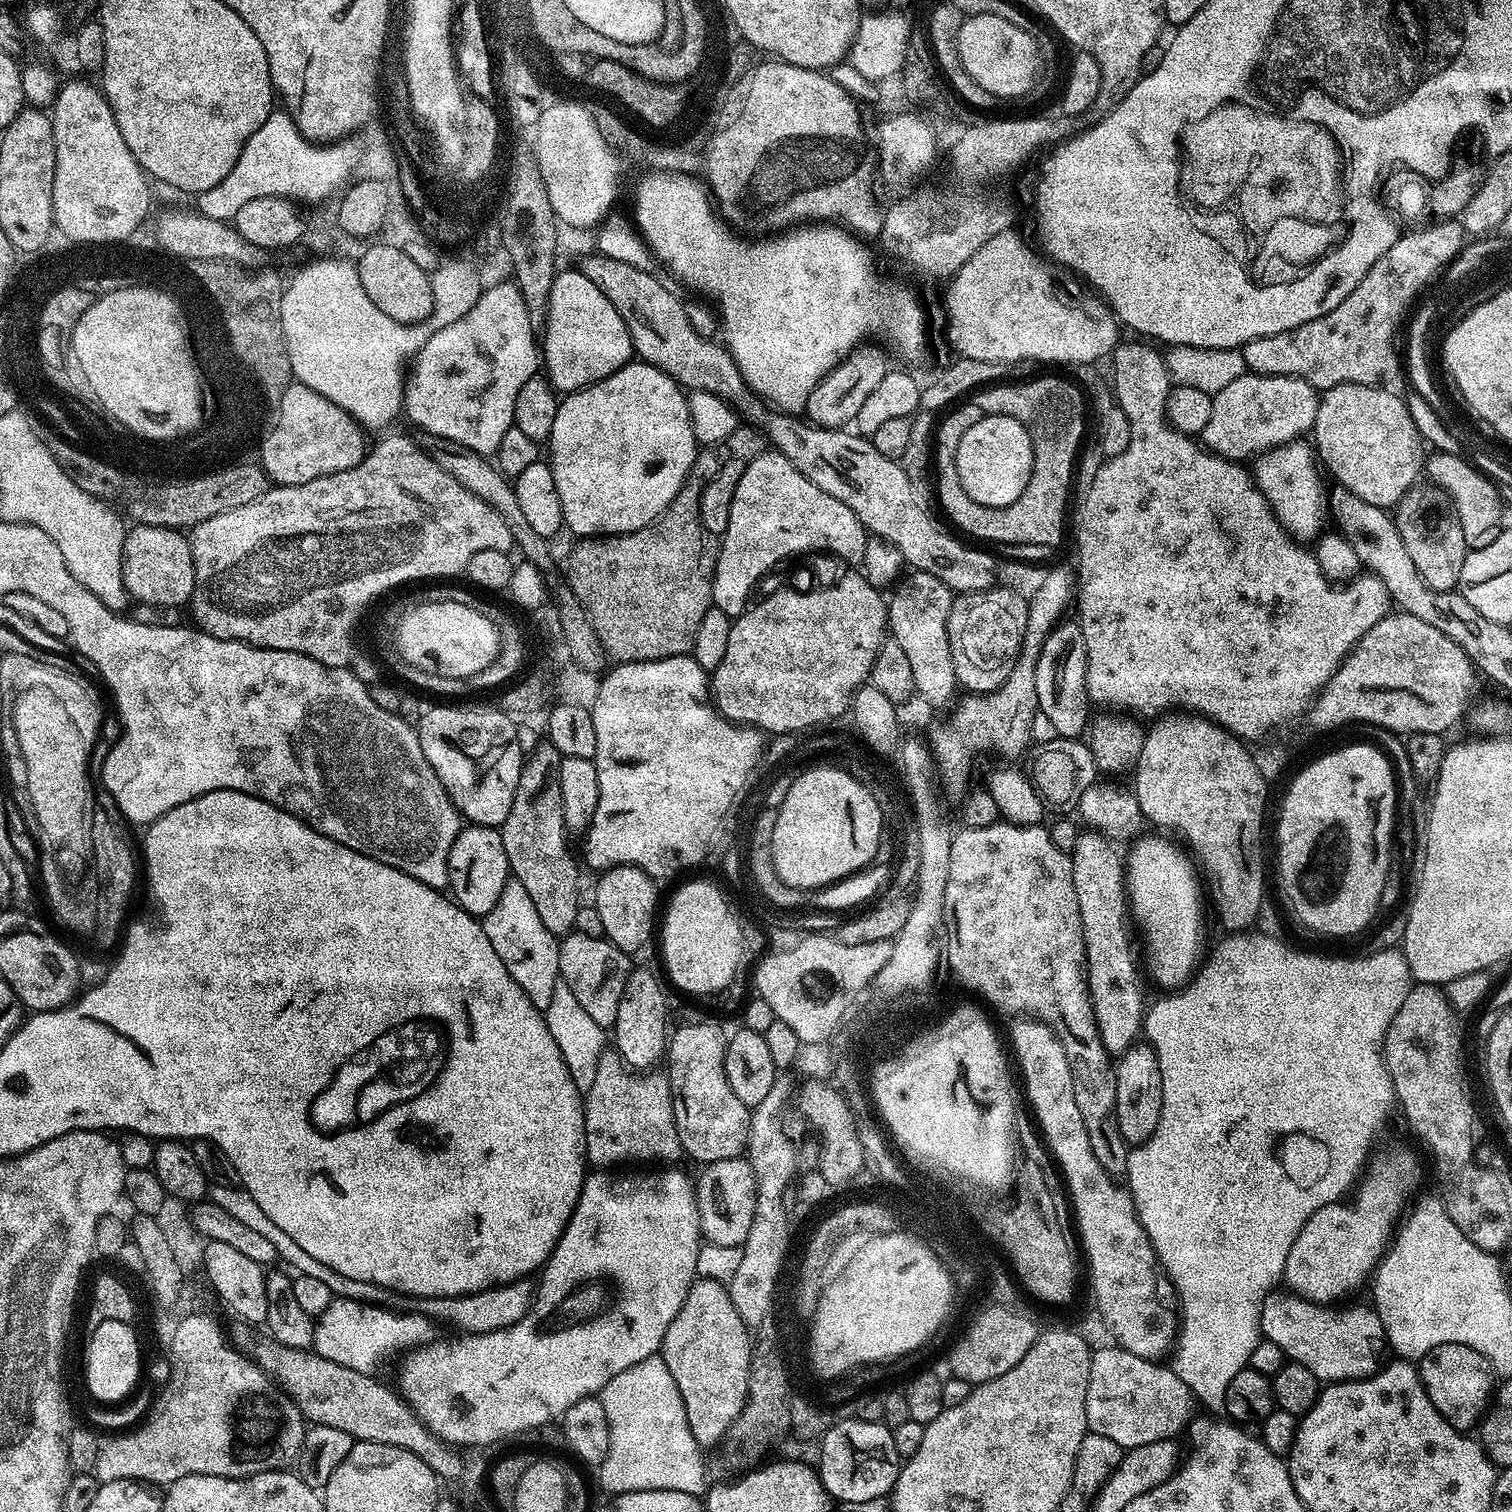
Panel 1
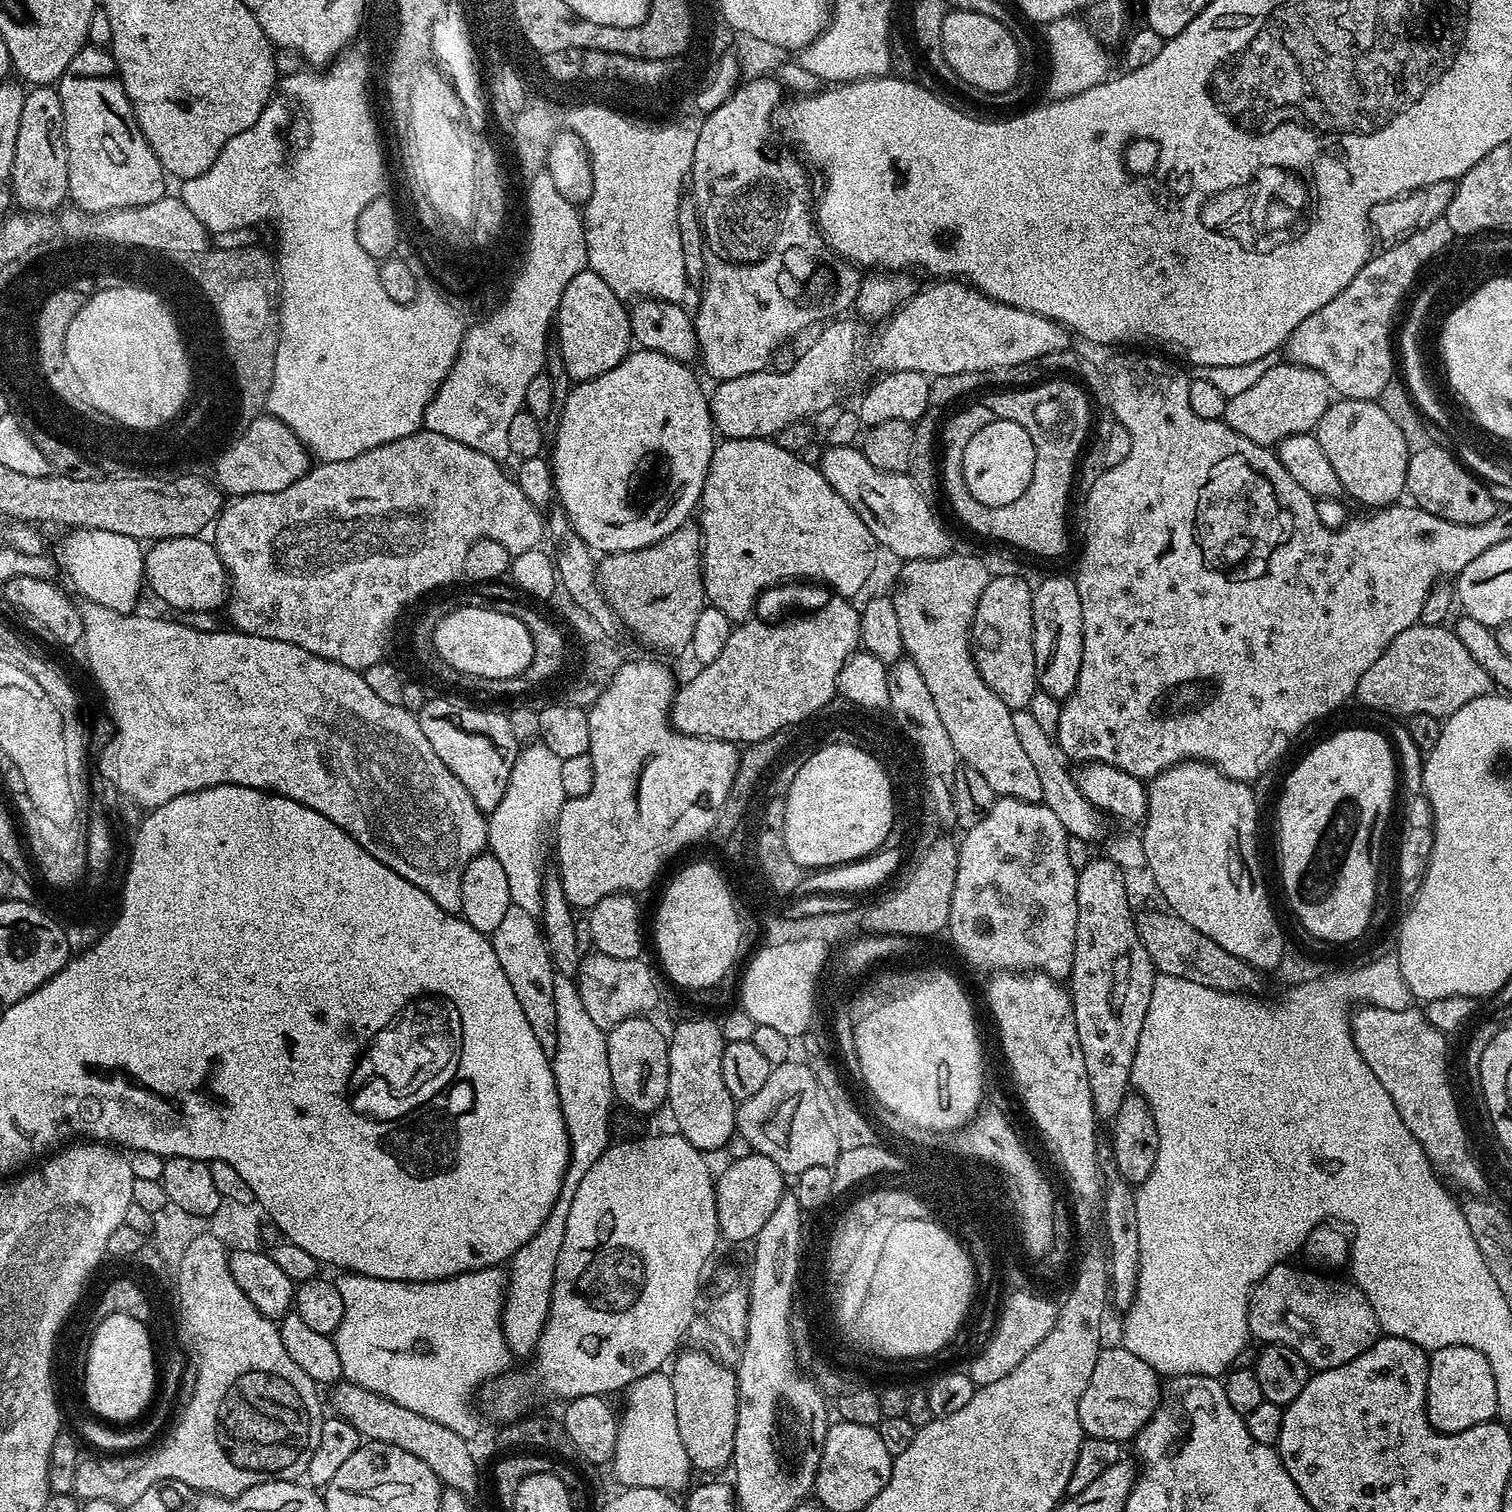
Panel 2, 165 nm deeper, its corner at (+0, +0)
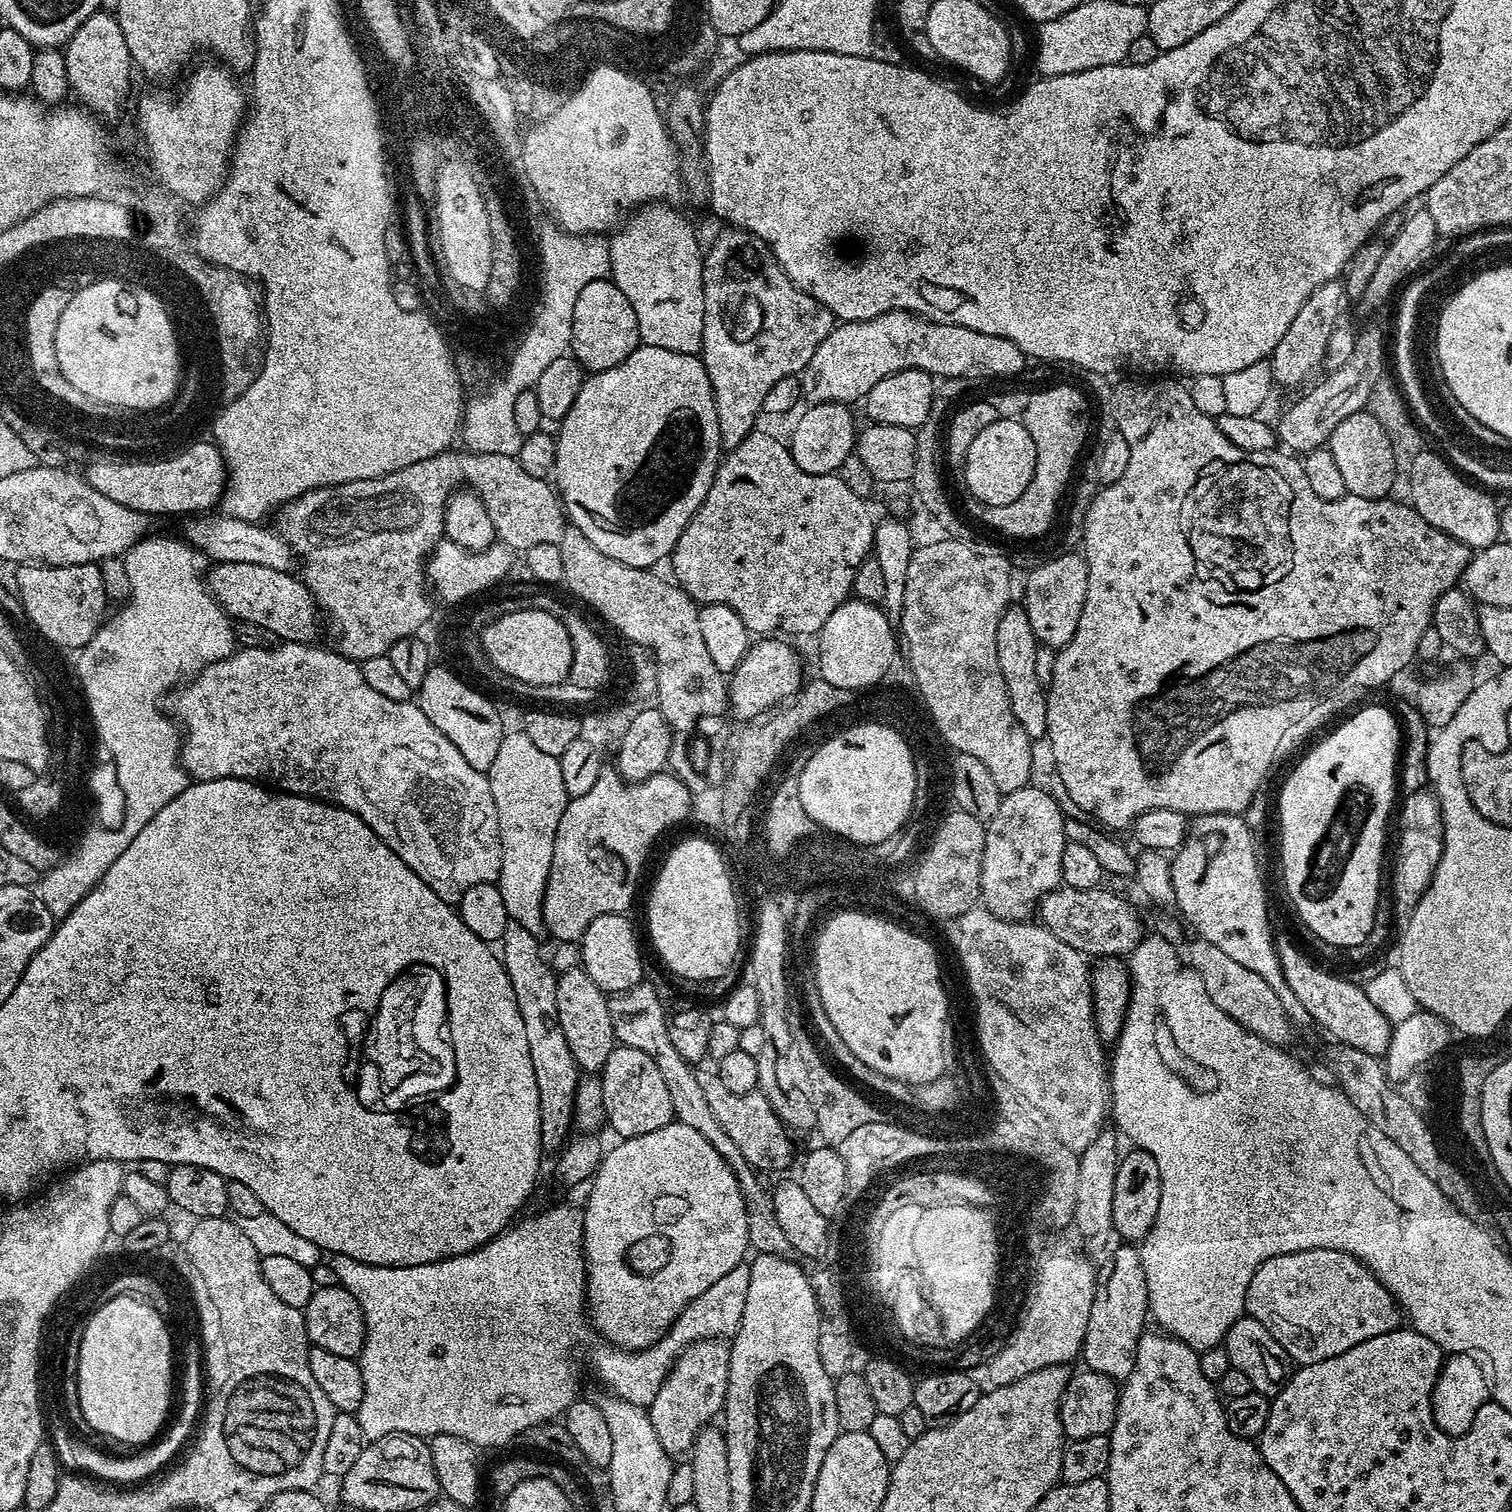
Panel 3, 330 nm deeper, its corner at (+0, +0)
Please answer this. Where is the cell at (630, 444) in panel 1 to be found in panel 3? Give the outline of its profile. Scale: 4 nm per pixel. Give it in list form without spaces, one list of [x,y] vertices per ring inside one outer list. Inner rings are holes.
[[[641,343],[640,347],[635,348],[625,360],[618,362],[618,366],[610,366],[610,370],[591,373],[591,375],[585,379],[582,390],[578,390],[578,398],[574,398],[574,406],[570,406],[570,414],[566,414],[566,418],[559,421],[558,428],[560,428],[560,432],[558,431],[558,435],[556,436],[556,470],[554,473],[554,487],[563,503],[571,527],[582,530],[582,534],[586,534],[586,538],[590,538],[590,542],[594,542],[594,546],[598,546],[598,550],[602,550],[602,554],[610,554],[610,558],[618,558],[618,562],[626,562],[626,566],[652,570],[657,567],[655,564],[658,563],[659,560],[667,561],[672,555],[672,551],[678,542],[678,538],[682,538],[682,530],[688,525],[690,518],[698,510],[698,506],[702,506],[702,502],[706,498],[706,494],[714,482],[716,465],[719,464],[722,459],[716,403],[714,402],[714,394],[712,393],[712,383],[704,369],[704,361],[700,359],[699,355],[687,356],[686,354],[674,354],[674,350],[662,350],[658,346],[650,346],[649,344]]]

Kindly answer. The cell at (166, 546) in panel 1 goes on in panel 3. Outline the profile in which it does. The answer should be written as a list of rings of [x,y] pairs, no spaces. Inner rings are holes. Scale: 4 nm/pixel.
[[[250,562],[213,563],[206,576],[208,591],[233,621],[254,622],[268,632],[269,637],[289,644],[315,641],[318,609],[315,598],[292,572],[270,570]]]

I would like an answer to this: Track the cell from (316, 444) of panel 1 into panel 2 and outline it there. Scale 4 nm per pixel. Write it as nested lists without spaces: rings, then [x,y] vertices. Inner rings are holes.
[[[260,420],[248,433],[246,440],[232,448],[228,456],[221,460],[220,477],[215,483],[229,497],[239,498],[250,492],[277,492],[286,490],[310,471],[310,454],[302,453],[300,445],[293,440],[292,433],[277,424],[276,420]]]

